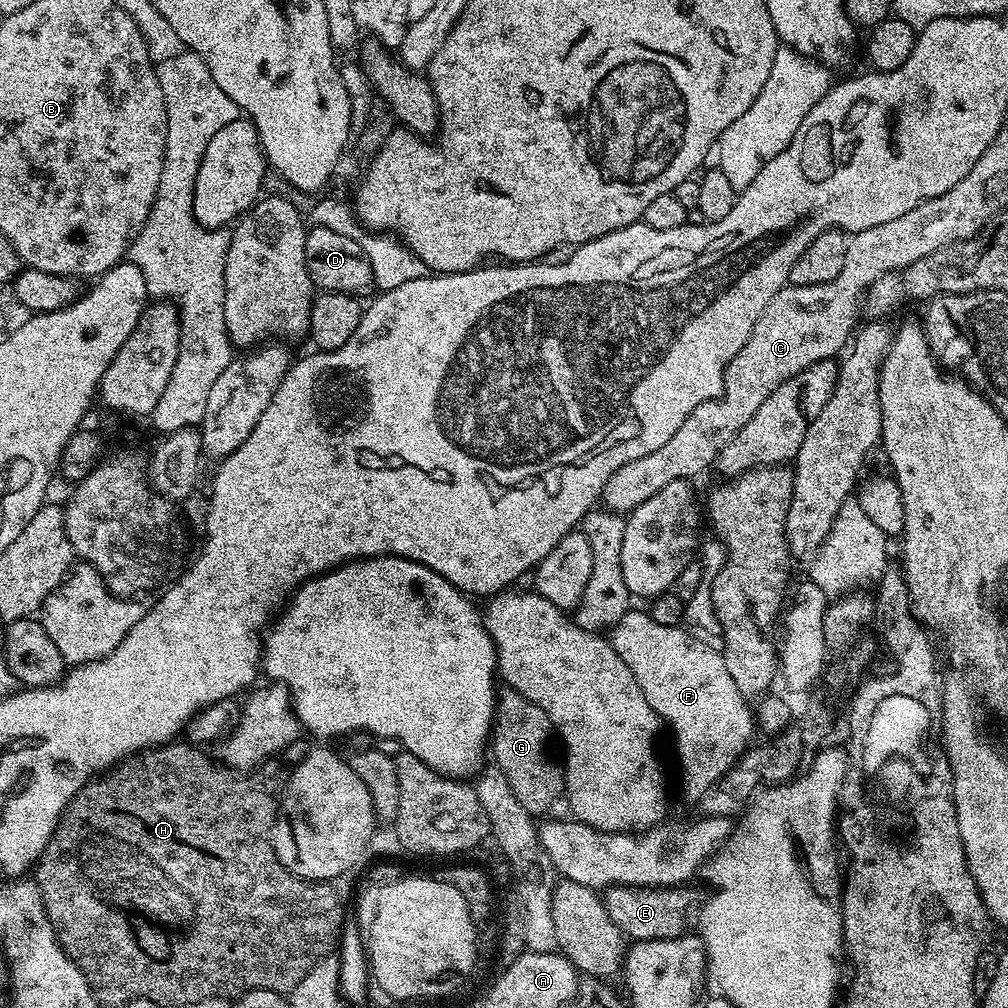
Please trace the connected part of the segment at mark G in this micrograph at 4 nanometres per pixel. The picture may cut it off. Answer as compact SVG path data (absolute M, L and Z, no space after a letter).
M504 686L496 697L496 714L490 733L490 756L502 770L514 796L531 814L544 812L556 799L565 795L564 769L561 761L552 753L554 729L546 710L530 698L522 698L512 688Z

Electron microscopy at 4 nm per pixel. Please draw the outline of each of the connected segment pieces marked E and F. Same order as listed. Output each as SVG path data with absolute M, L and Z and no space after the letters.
M614 884L603 893L602 899L610 922L618 926L629 941L674 940L689 931L688 915L693 915L694 904L680 886L671 888L639 888L629 884Z
M630 610L617 624L612 625L610 643L622 662L626 662L630 668L630 674L634 674L646 702L650 702L650 706L660 715L667 731L668 728L672 731L676 739L676 752L681 762L688 767L688 780L681 782L680 792L690 802L696 802L714 782L718 782L737 764L740 755L748 748L753 739L754 712L749 701L740 695L738 686L734 686L734 678L730 678L730 670L726 670L723 655L717 649L715 652L707 648L702 641L695 640L684 631L683 627L662 626L654 622L647 611Z

